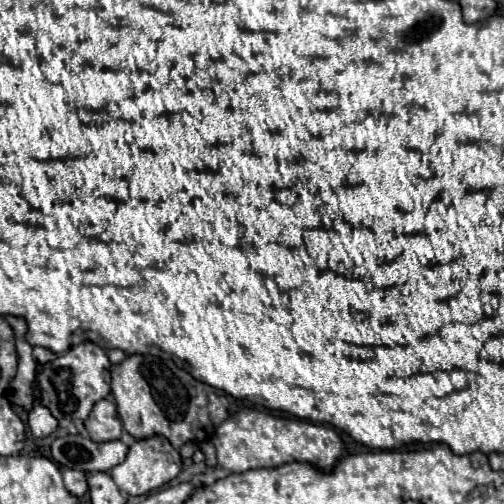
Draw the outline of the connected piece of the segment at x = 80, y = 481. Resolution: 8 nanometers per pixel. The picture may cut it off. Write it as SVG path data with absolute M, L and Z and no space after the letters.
M66 470L66 472L64 472L64 484L66 484L66 488L68 488L74 496L84 496L84 494L86 494L86 490L88 490L86 472Z

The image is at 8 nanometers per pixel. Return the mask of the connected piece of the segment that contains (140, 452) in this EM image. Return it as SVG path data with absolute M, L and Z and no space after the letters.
M150 436L144 440L136 440L128 448L126 460L112 468L112 480L116 482L116 486L122 492L130 496L142 496L142 494L148 494L150 490L160 488L162 484L170 482L172 478L176 478L180 470L182 470L182 458L178 450L172 448L172 444L164 436Z

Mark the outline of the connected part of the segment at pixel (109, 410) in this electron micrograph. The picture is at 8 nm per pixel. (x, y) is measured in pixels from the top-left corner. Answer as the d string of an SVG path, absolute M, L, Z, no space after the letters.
M106 398L94 404L90 416L84 420L84 426L94 442L118 440L122 434L122 422L116 412L116 404Z

